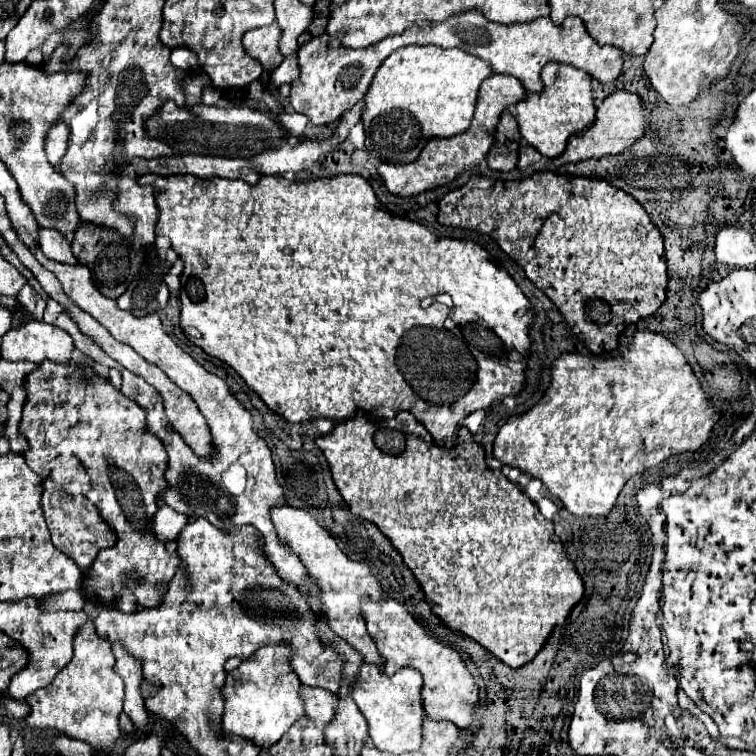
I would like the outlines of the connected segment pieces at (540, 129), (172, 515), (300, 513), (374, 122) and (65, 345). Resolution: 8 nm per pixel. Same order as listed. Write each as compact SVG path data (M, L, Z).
M549 62L543 68L543 84L545 90L541 94L527 94L523 102L519 102L517 108L517 122L521 136L529 146L539 150L547 158L557 158L563 154L567 140L571 136L581 134L595 122L595 104L591 94L591 78L587 72L567 66Z
M161 506L161 510L155 514L153 518L153 528L155 528L155 536L169 542L175 540L177 534L189 524L189 518L185 518L185 514L173 510L171 506Z
M277 506L271 510L271 518L277 532L281 534L279 538L291 546L291 550L301 558L301 562L309 570L309 576L317 580L317 586L321 590L319 596L331 630L337 636L345 638L363 656L365 662L377 664L377 668L381 670L381 654L377 652L377 646L365 628L365 620L361 614L363 596L369 596L375 600L383 598L383 588L379 580L371 574L369 566L365 562L355 562L349 556L345 556L339 550L335 538L321 524L317 524L317 520L313 520L305 510L299 510L293 506Z
M405 46L395 50L377 70L371 88L365 96L365 112L363 112L363 126L365 126L365 146L367 152L377 162L387 164L407 164L415 160L425 144L431 138L437 136L455 136L469 128L475 104L477 104L477 92L481 82L491 74L491 66L475 56L469 56L461 48L439 48L439 46Z
M31 320L19 328L11 328L1 342L1 358L19 362L35 362L41 364L45 360L67 364L73 356L75 348L71 348L71 336L57 326Z

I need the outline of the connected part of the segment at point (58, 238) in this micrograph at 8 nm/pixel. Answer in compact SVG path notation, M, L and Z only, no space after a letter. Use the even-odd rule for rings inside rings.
M39 230L39 246L47 258L53 258L63 264L77 264L77 258L73 258L69 240L59 230Z

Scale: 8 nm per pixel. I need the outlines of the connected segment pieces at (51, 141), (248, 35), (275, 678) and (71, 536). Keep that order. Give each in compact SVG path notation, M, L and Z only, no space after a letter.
M59 122L57 126L53 126L47 134L47 142L45 142L45 150L47 150L47 158L49 162L57 168L61 158L65 156L67 150L67 142L69 142L69 126L65 126L65 122Z
M273 22L269 26L247 30L241 42L247 54L251 54L251 58L261 62L263 70L275 70L281 64L279 38L281 38L281 28Z
M287 644L265 646L257 650L255 658L245 660L239 668L227 674L223 688L225 716L223 730L241 734L261 748L269 748L305 714L303 698L299 696L301 680L291 670L291 648Z
M51 476L47 480L43 480L41 508L43 508L43 516L45 516L45 522L51 532L53 544L61 552L71 556L81 570L87 570L93 564L99 550L115 546L115 534L109 528L109 524L101 518L101 512L97 510L97 506L91 504L89 498L83 494L71 496L65 492L57 492L57 484L53 482Z

